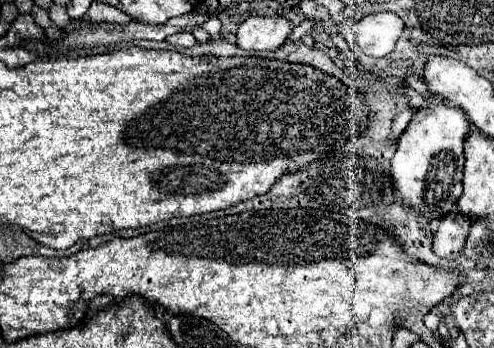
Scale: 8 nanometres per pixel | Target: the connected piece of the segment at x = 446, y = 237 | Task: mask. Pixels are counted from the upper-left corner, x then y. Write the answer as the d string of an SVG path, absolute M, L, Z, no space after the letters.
M448 214L448 218L440 218L438 230L434 234L434 254L438 258L454 260L460 256L466 244L470 222L468 218L460 218L460 214Z

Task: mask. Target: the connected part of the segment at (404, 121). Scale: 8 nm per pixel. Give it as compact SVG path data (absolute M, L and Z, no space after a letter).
M409 105L405 111L399 113L392 123L392 134L391 137L394 141L397 141L400 135L405 131L409 122L414 115L414 109L411 105Z

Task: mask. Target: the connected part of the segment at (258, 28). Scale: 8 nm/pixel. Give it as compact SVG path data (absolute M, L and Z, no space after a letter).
M250 16L246 18L238 32L236 32L236 44L244 50L278 50L290 32L294 30L294 24L284 16Z

